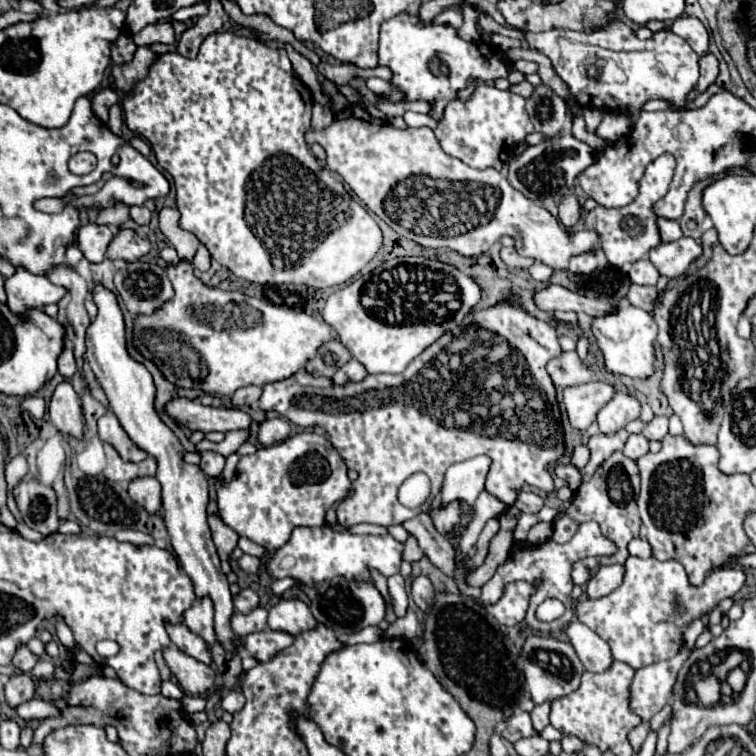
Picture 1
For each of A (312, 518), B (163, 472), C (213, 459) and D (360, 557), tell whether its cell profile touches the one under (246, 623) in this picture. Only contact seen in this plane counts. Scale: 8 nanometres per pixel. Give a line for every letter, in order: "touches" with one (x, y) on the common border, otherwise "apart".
A: apart
B: touches (232, 627)
C: apart
D: apart

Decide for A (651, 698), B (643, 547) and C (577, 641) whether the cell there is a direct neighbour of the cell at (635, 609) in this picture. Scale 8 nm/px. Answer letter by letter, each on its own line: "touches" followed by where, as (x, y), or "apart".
A: touches (658, 661)
B: touches (641, 557)
C: touches (597, 635)

